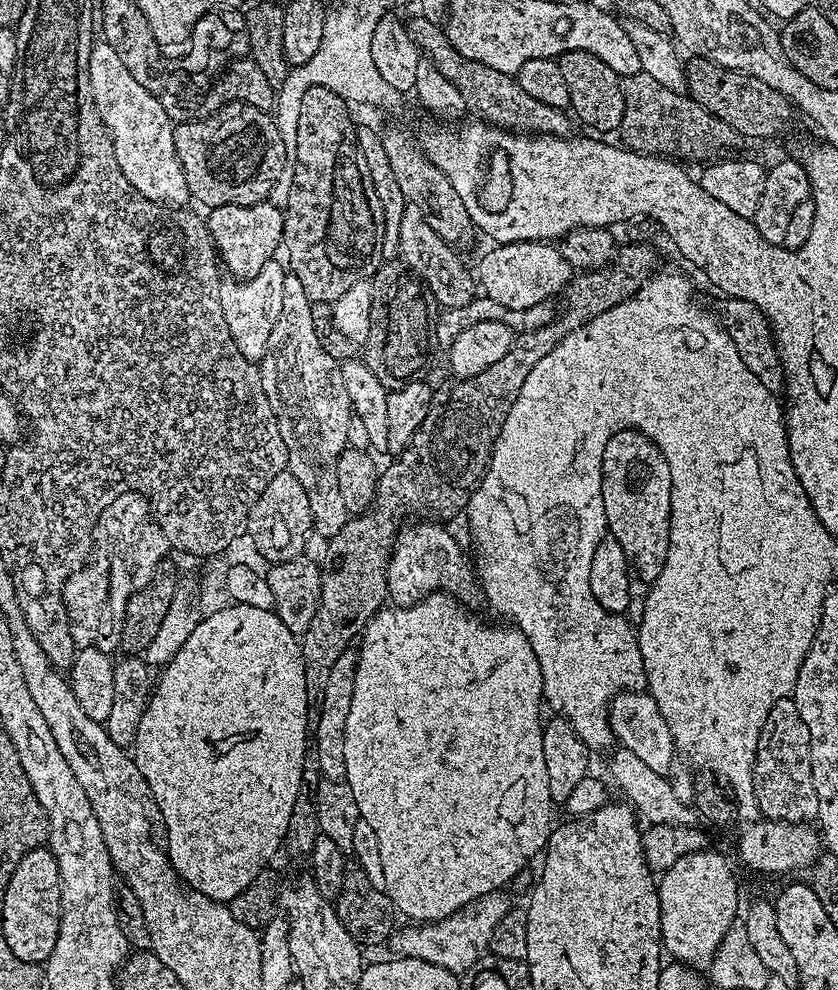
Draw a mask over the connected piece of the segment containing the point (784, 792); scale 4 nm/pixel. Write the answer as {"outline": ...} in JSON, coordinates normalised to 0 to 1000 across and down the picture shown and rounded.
{"outline":[[[944,705],[930,707],[919,721],[914,721],[914,729],[909,729],[900,770],[900,802],[905,806],[908,825],[939,832],[974,828],[976,802],[971,802],[964,734],[957,729],[957,721],[952,721],[952,713]]]}

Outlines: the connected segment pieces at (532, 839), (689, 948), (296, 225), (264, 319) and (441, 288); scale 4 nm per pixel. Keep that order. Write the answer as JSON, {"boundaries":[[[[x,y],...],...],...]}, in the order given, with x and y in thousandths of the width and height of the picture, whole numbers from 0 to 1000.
{"boundaries":[[[[513,598],[513,599],[511,599],[511,601],[510,601],[510,602],[507,602],[507,603],[506,603],[506,605],[504,605],[504,606],[501,606],[501,607],[500,607],[500,608],[499,608],[499,609],[496,609],[496,610],[488,610],[488,611],[486,611],[486,612],[458,612],[458,613],[456,613],[456,614],[455,614],[455,616],[453,616],[453,617],[452,617],[452,618],[451,618],[451,619],[449,619],[449,622],[447,622],[447,623],[445,623],[445,625],[444,625],[444,626],[443,626],[443,627],[440,627],[440,629],[439,629],[439,630],[438,630],[438,631],[436,631],[436,633],[434,633],[434,635],[433,635],[433,637],[432,637],[432,645],[433,645],[433,644],[434,644],[434,647],[432,647],[432,648],[431,648],[431,651],[430,651],[430,655],[428,655],[428,654],[427,654],[427,662],[426,662],[426,665],[425,665],[425,684],[424,684],[424,685],[422,685],[422,705],[418,705],[418,721],[416,721],[416,722],[415,722],[415,724],[414,724],[414,725],[413,725],[413,782],[412,782],[412,783],[411,783],[411,788],[412,788],[412,789],[413,789],[413,791],[414,791],[414,792],[415,792],[415,793],[416,793],[416,794],[418,794],[418,798],[419,798],[419,799],[420,799],[420,801],[421,801],[421,802],[422,802],[422,810],[427,810],[427,818],[428,818],[428,819],[430,819],[430,827],[432,827],[432,828],[436,828],[436,829],[437,829],[437,830],[439,830],[439,831],[440,831],[440,832],[442,832],[442,838],[446,838],[446,841],[447,841],[447,845],[450,845],[450,846],[451,846],[451,863],[456,863],[456,876],[457,876],[457,882],[458,882],[458,883],[459,883],[459,885],[461,885],[461,895],[459,895],[459,897],[458,897],[458,900],[459,900],[459,901],[462,901],[462,902],[463,902],[463,906],[465,906],[465,907],[467,907],[467,908],[468,908],[468,913],[469,913],[469,915],[470,915],[470,916],[471,916],[471,917],[473,917],[473,919],[474,919],[474,922],[476,922],[476,924],[477,924],[477,925],[479,925],[479,926],[482,926],[482,925],[488,925],[488,926],[487,926],[487,927],[486,927],[486,928],[487,928],[487,929],[488,929],[488,930],[492,930],[492,931],[514,931],[514,930],[517,930],[517,929],[531,929],[531,927],[533,927],[533,926],[535,926],[535,925],[541,925],[541,923],[542,923],[542,922],[543,922],[543,921],[544,921],[544,920],[547,920],[547,919],[548,919],[548,917],[555,917],[555,916],[556,916],[556,914],[558,914],[558,913],[564,913],[564,912],[566,912],[566,911],[567,911],[567,910],[568,910],[568,909],[569,909],[569,908],[570,908],[570,907],[575,907],[575,906],[576,906],[576,905],[579,905],[579,904],[580,904],[580,903],[585,903],[585,902],[586,902],[586,901],[595,901],[595,900],[598,900],[598,898],[600,898],[600,897],[601,897],[601,896],[603,896],[603,895],[601,895],[601,894],[600,894],[600,893],[604,893],[604,895],[606,895],[606,894],[610,894],[610,893],[611,893],[611,892],[612,892],[612,889],[613,889],[613,887],[615,887],[615,885],[616,885],[616,884],[618,884],[618,882],[619,882],[619,881],[621,881],[621,880],[623,880],[623,879],[625,879],[625,878],[629,878],[629,877],[630,877],[630,876],[631,876],[631,874],[634,874],[634,873],[632,873],[632,871],[634,871],[634,869],[635,869],[635,868],[637,868],[637,867],[638,867],[638,865],[640,865],[640,864],[641,864],[641,865],[640,865],[640,868],[641,868],[641,866],[643,866],[643,865],[644,865],[644,864],[646,864],[646,862],[648,862],[648,861],[649,861],[649,860],[650,860],[650,858],[653,858],[653,855],[654,855],[654,847],[655,847],[655,846],[656,846],[656,842],[658,842],[658,841],[659,841],[659,838],[660,838],[660,835],[661,835],[661,827],[660,827],[660,828],[659,828],[659,819],[661,819],[661,813],[660,813],[660,810],[659,810],[659,807],[658,807],[658,806],[656,806],[656,790],[652,790],[652,766],[650,766],[650,765],[649,765],[649,763],[648,763],[648,762],[647,762],[647,741],[648,741],[648,740],[649,740],[649,731],[648,731],[648,730],[647,730],[647,726],[646,726],[646,727],[644,727],[644,711],[646,711],[646,715],[647,715],[647,708],[648,708],[648,707],[649,707],[649,690],[648,690],[648,689],[647,689],[647,673],[642,673],[642,665],[637,665],[637,653],[632,653],[632,648],[631,648],[631,647],[630,647],[630,645],[629,645],[629,644],[628,644],[628,640],[623,640],[623,639],[622,639],[622,638],[621,638],[621,635],[619,635],[619,634],[617,634],[617,633],[615,633],[615,632],[605,632],[605,633],[606,633],[606,634],[595,634],[595,632],[594,632],[594,631],[592,631],[592,630],[573,630],[573,626],[572,626],[572,624],[570,624],[570,623],[568,623],[568,622],[567,622],[567,620],[566,620],[566,619],[563,619],[563,618],[557,618],[557,616],[556,616],[556,615],[554,615],[554,614],[557,614],[557,613],[555,613],[555,611],[554,611],[554,610],[553,610],[553,609],[550,609],[550,607],[548,607],[548,606],[545,606],[545,605],[544,605],[544,603],[542,603],[542,602],[536,602],[536,601],[535,601],[535,599],[533,599],[533,598]]],[[[825,861],[809,867],[804,875],[786,886],[783,902],[788,908],[788,947],[790,958],[803,971],[821,974],[834,980],[844,979],[853,968],[853,962],[858,958],[868,941],[879,932],[878,920],[884,920],[883,897],[878,894],[878,885],[869,874],[869,869],[859,861]]],[[[375,87],[370,91],[365,91],[365,95],[360,95],[358,113],[351,122],[353,149],[351,145],[351,161],[347,163],[351,168],[351,184],[346,188],[344,205],[337,210],[339,215],[337,255],[338,258],[344,258],[342,274],[353,279],[356,285],[360,285],[360,293],[365,293],[369,303],[379,307],[396,307],[403,301],[408,301],[408,297],[413,297],[413,293],[418,293],[418,289],[422,289],[422,285],[439,283],[449,276],[458,259],[458,210],[451,204],[451,196],[446,196],[446,184],[442,184],[442,172],[437,168],[437,160],[432,160],[432,152],[425,142],[426,126],[420,125],[420,117],[415,112],[418,112],[416,106],[403,95],[399,95],[384,87]]],[[[333,262],[319,263],[297,283],[267,285],[263,288],[263,308],[270,321],[270,329],[274,331],[274,341],[279,341],[279,349],[284,349],[295,364],[309,366],[317,355],[317,345],[322,345],[322,333],[327,333],[327,325],[332,325],[332,317],[337,317],[337,285],[341,271]]],[[[483,205],[475,240],[477,241],[476,262],[481,263],[488,273],[498,279],[506,288],[510,298],[526,307],[524,309],[526,312],[556,311],[569,302],[570,287],[564,276],[563,279],[558,276],[557,269],[549,264],[549,259],[544,256],[545,252],[527,240],[523,240],[521,234],[513,229],[508,216],[504,216],[499,208]]]]}

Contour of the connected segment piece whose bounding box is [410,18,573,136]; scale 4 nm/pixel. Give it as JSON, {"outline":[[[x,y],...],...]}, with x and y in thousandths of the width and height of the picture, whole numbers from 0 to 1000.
{"outline":[[[498,18],[496,21],[490,21],[489,31],[492,40],[501,48],[502,54],[510,55],[516,66],[529,77],[537,79],[543,89],[549,90],[549,98],[555,106],[560,110],[563,108],[572,120],[593,129],[605,129],[607,133],[617,135],[678,137],[681,134],[684,122],[674,110],[650,107],[638,99],[632,99],[632,95],[628,95],[628,91],[618,87],[615,76],[585,71],[585,67],[575,67],[564,61],[554,61],[541,51],[531,29],[523,26],[521,21]]]}

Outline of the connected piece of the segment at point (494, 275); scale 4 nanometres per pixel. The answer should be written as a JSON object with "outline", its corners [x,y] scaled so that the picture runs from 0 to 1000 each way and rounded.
{"outline":[[[629,242],[628,244],[618,244],[617,246],[592,246],[588,249],[588,255],[582,255],[578,260],[573,263],[573,279],[570,275],[570,287],[575,292],[576,298],[581,300],[581,302],[587,303],[592,306],[597,311],[607,311],[609,313],[628,313],[632,309],[642,309],[642,305],[647,305],[648,303],[659,303],[663,298],[672,296],[673,290],[678,288],[678,284],[683,282],[685,278],[685,273],[677,265],[671,261],[671,257],[668,256],[667,249],[662,245],[650,244],[647,242]]]}

